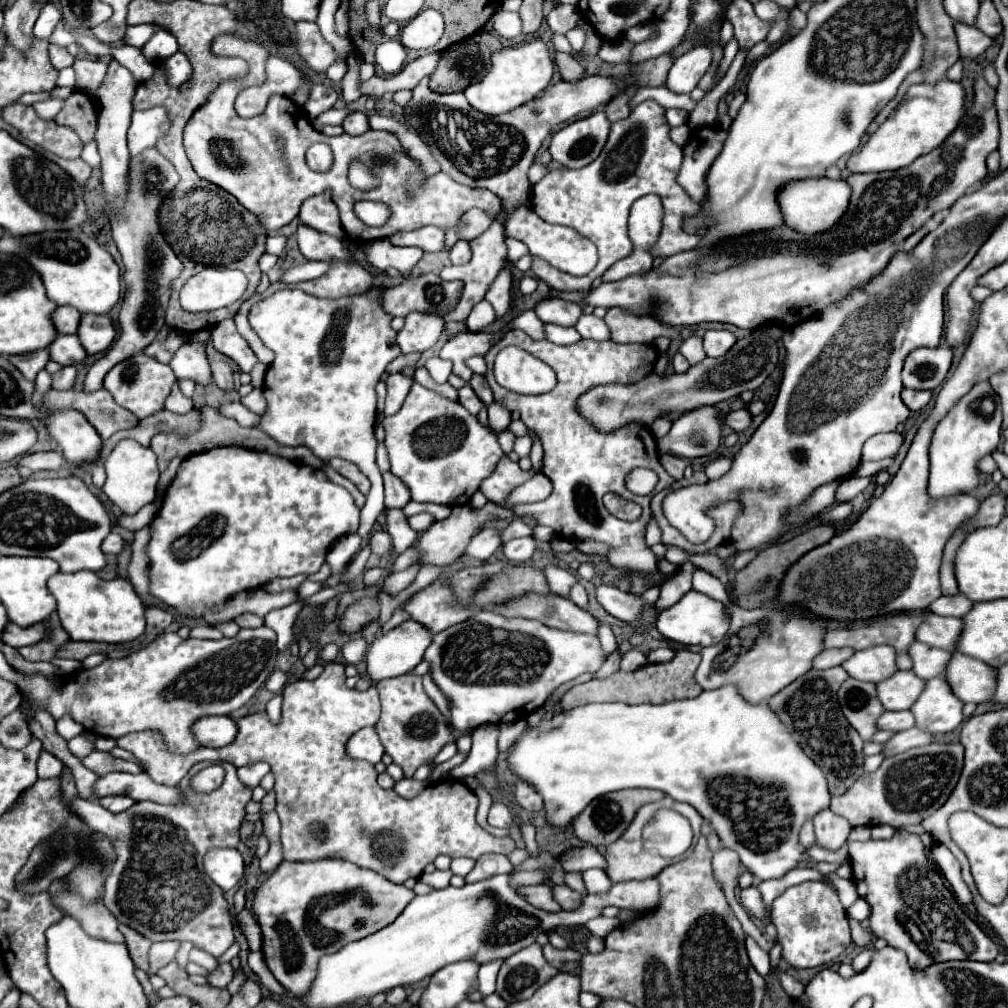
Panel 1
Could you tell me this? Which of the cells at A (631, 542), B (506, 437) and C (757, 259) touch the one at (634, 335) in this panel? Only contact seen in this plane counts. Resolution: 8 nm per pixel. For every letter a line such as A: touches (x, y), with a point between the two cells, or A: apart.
A: touches (631, 343)
B: apart
C: touches (643, 316)

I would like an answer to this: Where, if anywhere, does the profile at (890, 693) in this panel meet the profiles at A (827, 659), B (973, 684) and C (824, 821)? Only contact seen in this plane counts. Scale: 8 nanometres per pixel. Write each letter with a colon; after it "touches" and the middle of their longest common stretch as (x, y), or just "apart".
A: apart
B: apart
C: apart

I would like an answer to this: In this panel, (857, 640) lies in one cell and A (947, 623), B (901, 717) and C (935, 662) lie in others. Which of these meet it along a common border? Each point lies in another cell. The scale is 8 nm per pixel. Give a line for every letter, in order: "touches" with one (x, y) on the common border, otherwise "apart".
A: touches (917, 626)
B: apart
C: touches (909, 655)

